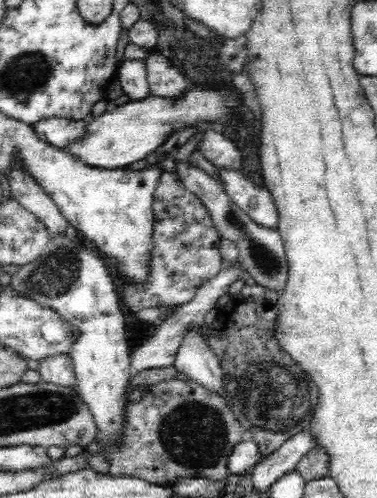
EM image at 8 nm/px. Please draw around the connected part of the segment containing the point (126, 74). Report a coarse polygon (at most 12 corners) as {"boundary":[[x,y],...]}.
{"boundary":[[124,59],[117,68],[131,102],[149,95],[144,59]]}

